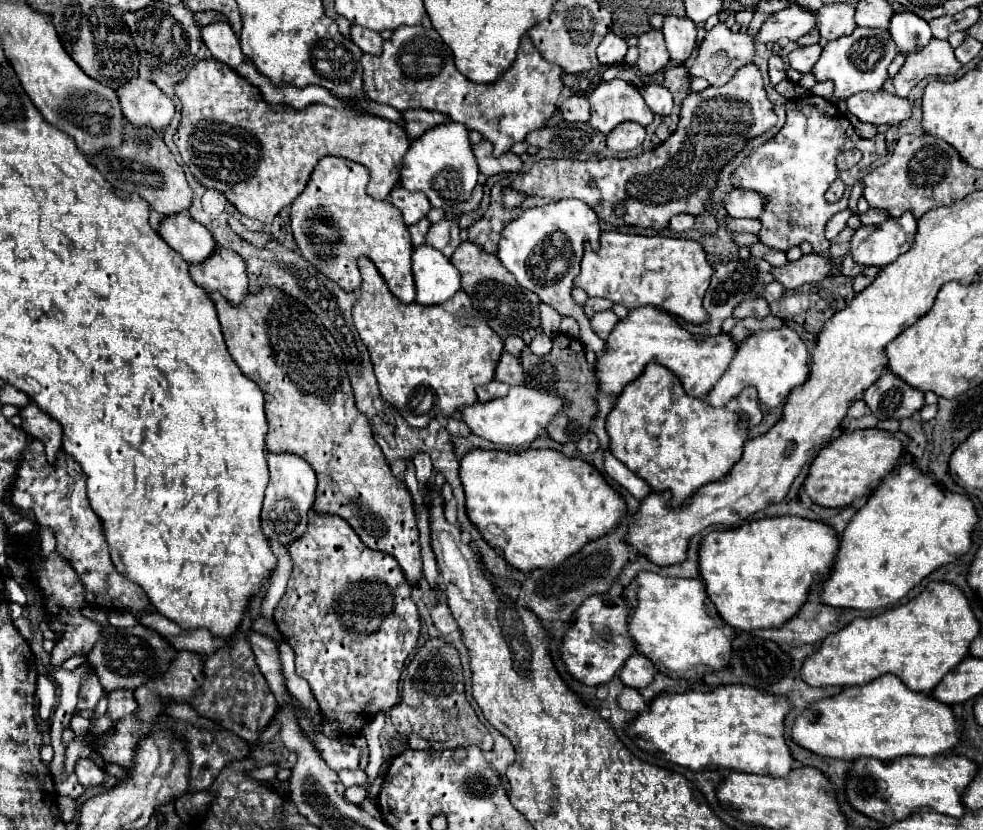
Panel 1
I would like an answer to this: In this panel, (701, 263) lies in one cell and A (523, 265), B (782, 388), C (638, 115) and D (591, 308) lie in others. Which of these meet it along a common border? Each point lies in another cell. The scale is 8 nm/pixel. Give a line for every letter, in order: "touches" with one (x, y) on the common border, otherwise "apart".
A: touches (582, 256)
B: apart
C: apart
D: touches (603, 298)

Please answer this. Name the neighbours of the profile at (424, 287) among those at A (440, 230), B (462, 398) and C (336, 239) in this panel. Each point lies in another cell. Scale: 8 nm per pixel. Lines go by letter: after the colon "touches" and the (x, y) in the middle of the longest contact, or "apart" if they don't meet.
A: touches (437, 250)
B: touches (438, 304)
C: touches (413, 275)

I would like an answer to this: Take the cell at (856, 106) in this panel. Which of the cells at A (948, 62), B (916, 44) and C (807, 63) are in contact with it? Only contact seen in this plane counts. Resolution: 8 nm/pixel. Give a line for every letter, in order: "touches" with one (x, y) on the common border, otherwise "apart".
A: touches (900, 96)
B: apart
C: apart

